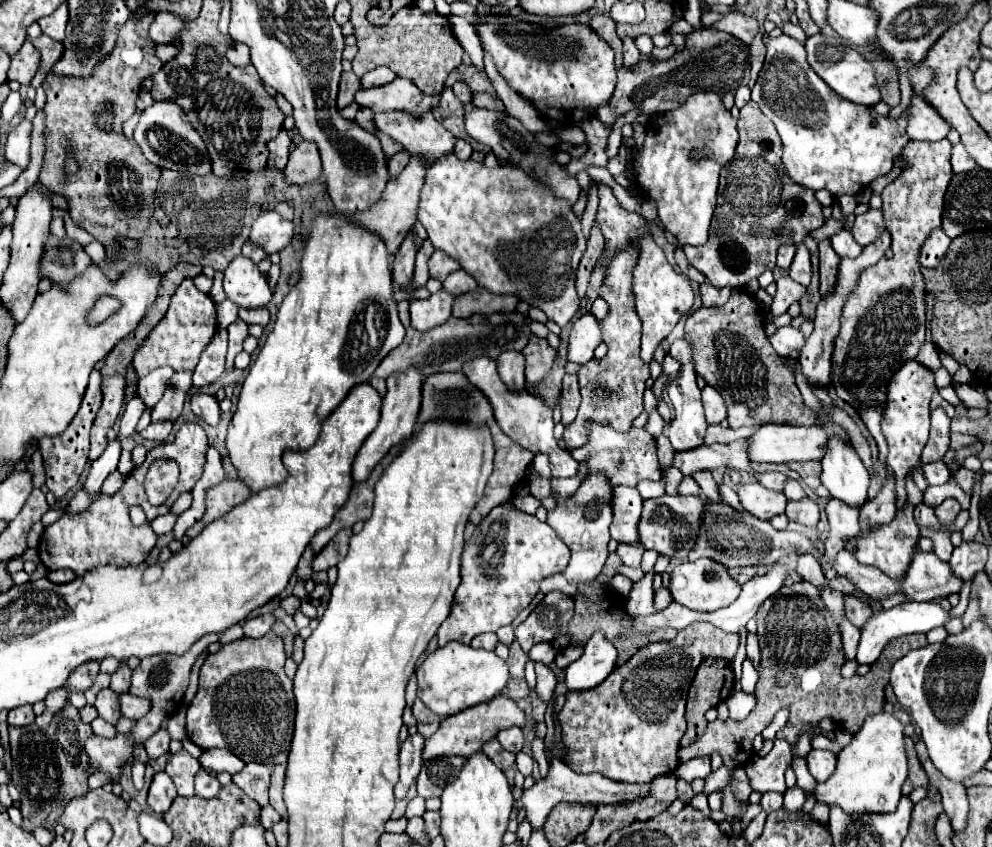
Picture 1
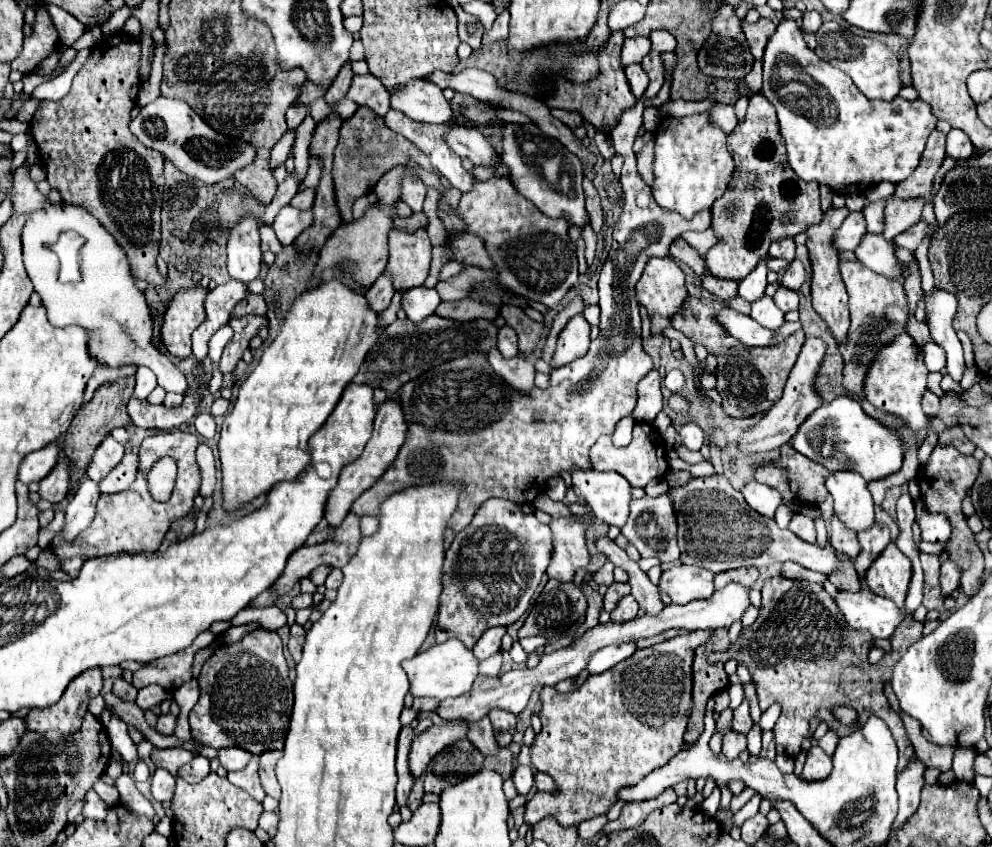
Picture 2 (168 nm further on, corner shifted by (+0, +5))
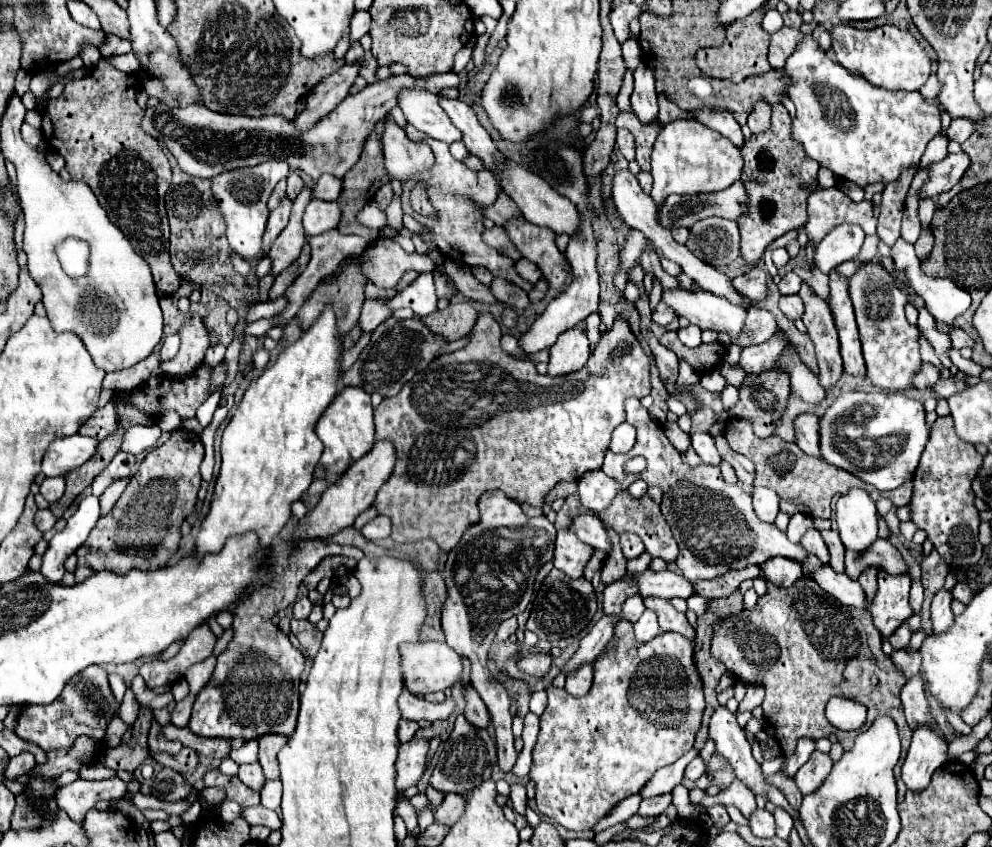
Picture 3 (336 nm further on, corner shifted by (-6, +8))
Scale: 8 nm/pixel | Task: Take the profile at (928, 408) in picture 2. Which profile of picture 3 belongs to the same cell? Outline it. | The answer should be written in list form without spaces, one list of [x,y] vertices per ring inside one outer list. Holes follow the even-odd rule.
[[[924,364],[922,370],[914,376],[916,390],[930,390],[940,380],[940,372],[932,364]]]

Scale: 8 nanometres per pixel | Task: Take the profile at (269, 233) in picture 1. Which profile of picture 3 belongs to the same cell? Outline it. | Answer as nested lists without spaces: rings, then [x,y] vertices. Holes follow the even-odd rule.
[[[312,198],[304,210],[302,228],[306,236],[316,236],[330,228],[336,228],[338,220],[340,220],[340,210],[336,202],[322,202],[322,200]]]

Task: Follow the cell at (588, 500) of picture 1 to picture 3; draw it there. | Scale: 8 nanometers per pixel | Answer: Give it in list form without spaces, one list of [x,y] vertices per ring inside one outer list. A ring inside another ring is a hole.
[[[570,526],[558,530],[552,562],[560,572],[564,572],[570,578],[582,578],[582,570],[592,558],[592,554],[594,554],[594,548],[580,542]]]

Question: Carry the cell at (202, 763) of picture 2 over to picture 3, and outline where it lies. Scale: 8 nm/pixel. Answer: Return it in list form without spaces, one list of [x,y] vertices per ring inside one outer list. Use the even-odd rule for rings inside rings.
[[[182,748],[182,752],[178,756],[168,756],[168,754],[152,754],[150,756],[160,762],[166,768],[172,768],[180,774],[192,774],[198,768],[198,754],[190,748]]]

